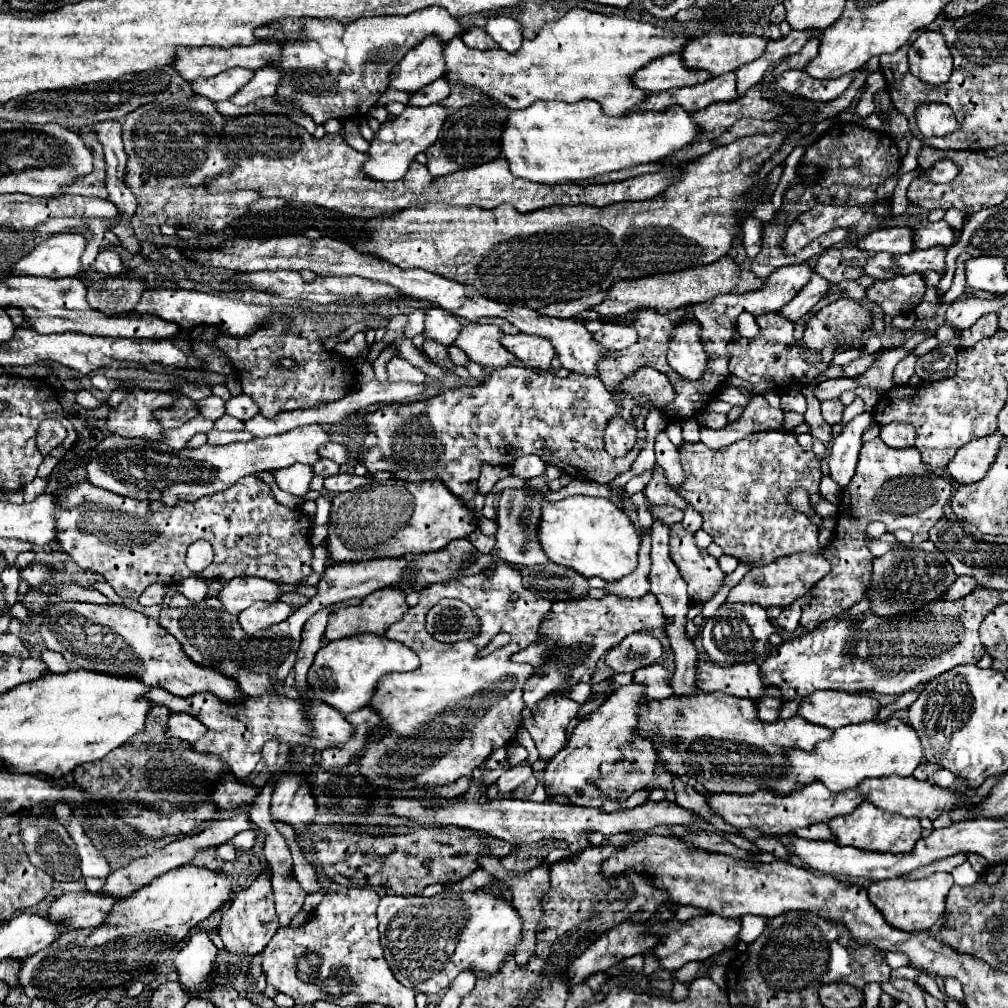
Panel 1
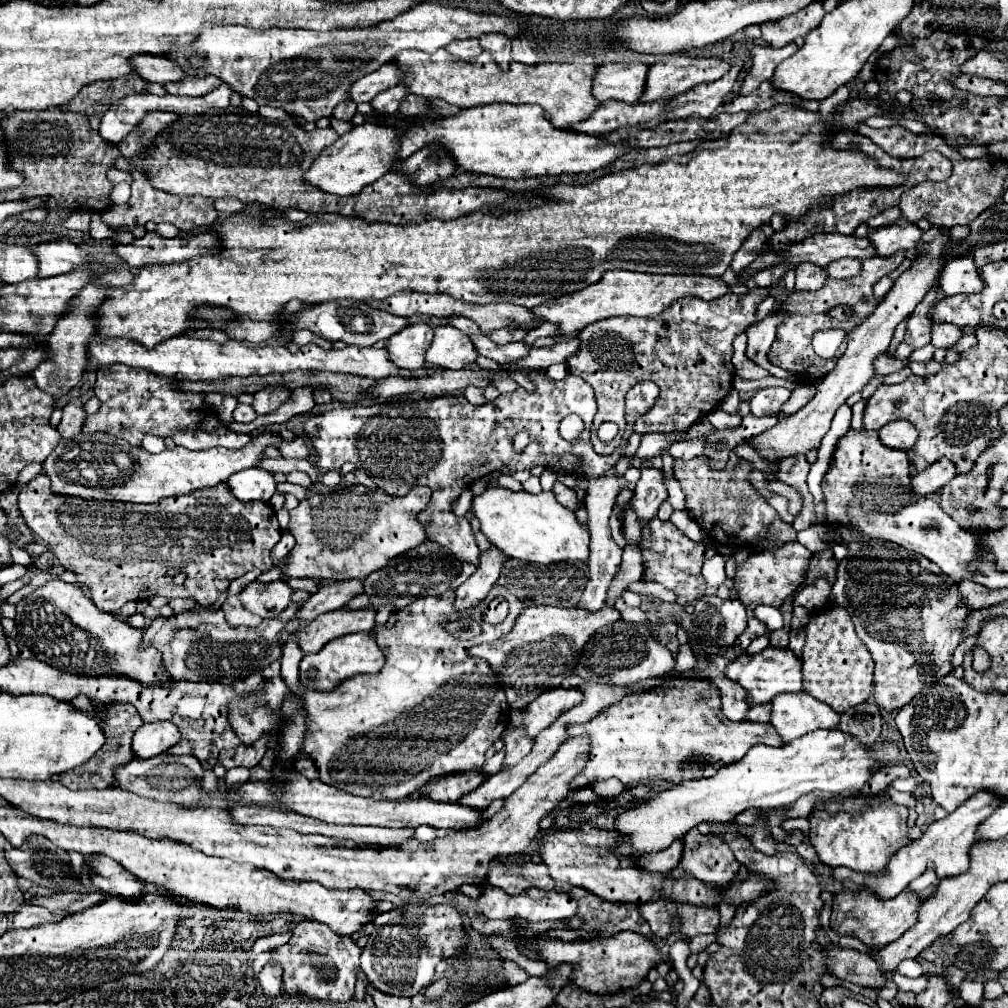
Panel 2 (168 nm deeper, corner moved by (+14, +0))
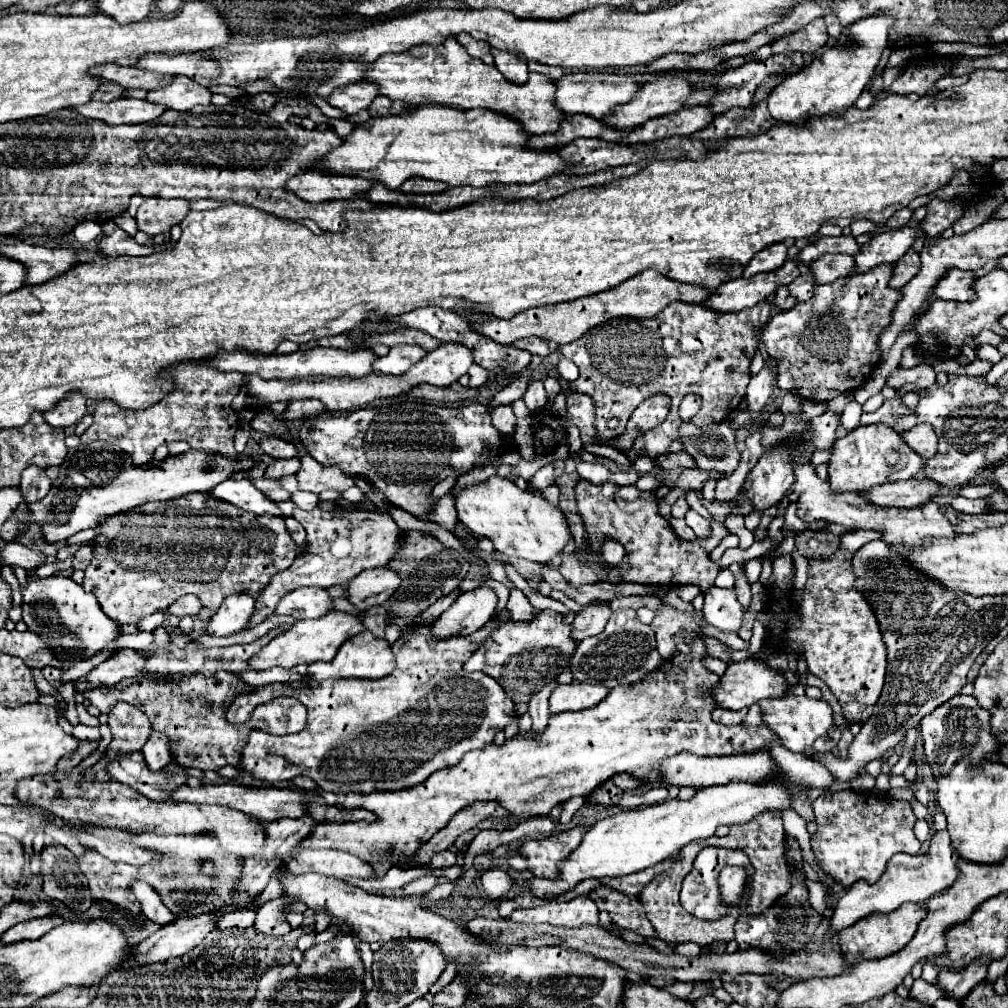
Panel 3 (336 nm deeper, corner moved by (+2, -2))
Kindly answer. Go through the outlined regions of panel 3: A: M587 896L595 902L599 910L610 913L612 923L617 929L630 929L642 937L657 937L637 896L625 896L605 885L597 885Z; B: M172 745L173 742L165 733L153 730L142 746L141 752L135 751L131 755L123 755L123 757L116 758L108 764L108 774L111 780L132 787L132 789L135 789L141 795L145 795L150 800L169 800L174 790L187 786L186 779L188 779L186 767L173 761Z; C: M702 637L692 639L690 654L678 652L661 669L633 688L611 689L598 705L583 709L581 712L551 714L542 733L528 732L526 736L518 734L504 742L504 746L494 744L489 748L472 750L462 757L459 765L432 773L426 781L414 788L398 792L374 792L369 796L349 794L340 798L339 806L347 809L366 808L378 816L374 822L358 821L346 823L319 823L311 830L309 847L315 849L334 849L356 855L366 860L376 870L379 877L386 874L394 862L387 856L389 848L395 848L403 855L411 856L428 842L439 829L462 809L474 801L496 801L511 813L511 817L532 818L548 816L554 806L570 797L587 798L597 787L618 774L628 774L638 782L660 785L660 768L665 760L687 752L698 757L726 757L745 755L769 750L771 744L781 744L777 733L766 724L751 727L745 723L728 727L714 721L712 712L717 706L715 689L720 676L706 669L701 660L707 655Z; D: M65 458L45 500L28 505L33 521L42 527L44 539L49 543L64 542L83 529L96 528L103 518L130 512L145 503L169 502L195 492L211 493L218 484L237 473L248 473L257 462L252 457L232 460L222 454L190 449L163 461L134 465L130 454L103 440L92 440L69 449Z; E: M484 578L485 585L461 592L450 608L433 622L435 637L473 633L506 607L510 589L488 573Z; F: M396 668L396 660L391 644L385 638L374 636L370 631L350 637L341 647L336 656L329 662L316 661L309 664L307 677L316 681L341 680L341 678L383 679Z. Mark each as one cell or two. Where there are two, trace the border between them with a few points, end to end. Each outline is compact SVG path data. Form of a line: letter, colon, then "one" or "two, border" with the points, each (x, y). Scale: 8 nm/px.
A: one
B: two, border (141, 752), (140, 754), (145, 764), (154, 770), (172, 761)
C: one
D: one
E: two, border (485, 584), (496, 595), (495, 613)
F: one

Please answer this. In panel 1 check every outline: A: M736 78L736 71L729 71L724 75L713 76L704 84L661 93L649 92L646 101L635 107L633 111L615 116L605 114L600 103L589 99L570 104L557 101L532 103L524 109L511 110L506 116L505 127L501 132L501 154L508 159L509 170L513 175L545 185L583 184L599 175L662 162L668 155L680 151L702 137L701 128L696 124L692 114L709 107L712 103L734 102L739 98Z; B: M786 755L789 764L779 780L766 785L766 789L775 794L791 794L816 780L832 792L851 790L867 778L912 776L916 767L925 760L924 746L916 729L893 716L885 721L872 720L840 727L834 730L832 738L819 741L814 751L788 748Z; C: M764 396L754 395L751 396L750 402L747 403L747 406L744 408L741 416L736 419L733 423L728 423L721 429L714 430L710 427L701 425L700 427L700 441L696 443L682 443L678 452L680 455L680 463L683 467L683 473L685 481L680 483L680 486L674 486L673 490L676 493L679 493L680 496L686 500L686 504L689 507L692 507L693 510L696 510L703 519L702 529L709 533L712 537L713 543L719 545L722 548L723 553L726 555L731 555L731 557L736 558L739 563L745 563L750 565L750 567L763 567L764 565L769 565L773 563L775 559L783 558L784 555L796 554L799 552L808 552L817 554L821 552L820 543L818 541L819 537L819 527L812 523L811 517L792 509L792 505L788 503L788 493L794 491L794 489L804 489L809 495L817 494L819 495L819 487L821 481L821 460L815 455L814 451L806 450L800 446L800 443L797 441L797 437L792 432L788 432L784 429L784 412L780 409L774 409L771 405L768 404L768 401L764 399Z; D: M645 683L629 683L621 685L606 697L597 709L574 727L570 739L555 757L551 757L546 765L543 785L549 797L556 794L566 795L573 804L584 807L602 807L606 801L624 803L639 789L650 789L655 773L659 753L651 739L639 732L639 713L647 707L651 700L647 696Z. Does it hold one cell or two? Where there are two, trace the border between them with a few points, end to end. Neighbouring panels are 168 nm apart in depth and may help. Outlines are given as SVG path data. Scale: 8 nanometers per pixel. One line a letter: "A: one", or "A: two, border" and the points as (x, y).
A: two, border (632, 111), (659, 110), (673, 104), (681, 104), (691, 114)
B: one
C: two, border (784, 430), (770, 429), (757, 431), (721, 447), (711, 447), (700, 441)
D: one

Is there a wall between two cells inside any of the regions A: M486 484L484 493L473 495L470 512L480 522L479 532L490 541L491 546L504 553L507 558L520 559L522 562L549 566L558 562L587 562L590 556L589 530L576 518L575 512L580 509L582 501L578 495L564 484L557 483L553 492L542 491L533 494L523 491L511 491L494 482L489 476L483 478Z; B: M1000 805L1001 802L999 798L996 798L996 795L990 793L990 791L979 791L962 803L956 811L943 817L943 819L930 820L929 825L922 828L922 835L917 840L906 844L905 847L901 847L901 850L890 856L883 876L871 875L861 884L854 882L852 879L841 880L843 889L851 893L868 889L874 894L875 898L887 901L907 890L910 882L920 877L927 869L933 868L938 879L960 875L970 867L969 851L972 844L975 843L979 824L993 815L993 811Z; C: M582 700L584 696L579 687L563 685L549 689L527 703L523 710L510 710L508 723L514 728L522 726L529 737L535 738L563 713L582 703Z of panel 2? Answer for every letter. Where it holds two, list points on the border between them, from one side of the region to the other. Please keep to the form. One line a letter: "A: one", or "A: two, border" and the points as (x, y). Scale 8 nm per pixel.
A: two, border (553, 492), (552, 494), (561, 504), (574, 512)
B: one
C: one

